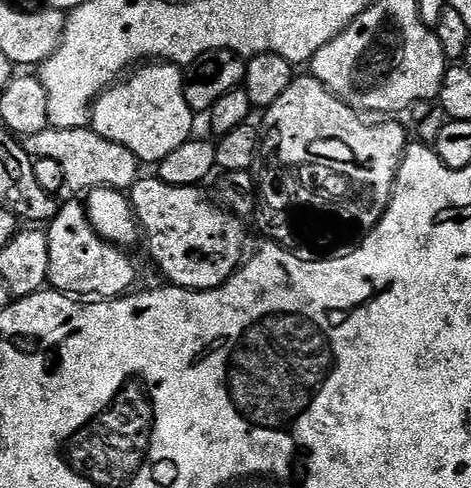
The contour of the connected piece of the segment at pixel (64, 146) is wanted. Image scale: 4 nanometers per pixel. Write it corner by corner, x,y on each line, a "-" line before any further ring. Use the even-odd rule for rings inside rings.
48,126
39,133
24,136
23,144
33,160
51,159
58,162
63,169
65,187
73,193
88,193
95,187
114,187
116,191
125,193
139,178
139,160
135,153
131,153
131,149
123,149
123,145
115,145
115,141
107,141
107,137
99,137
92,126
75,129

